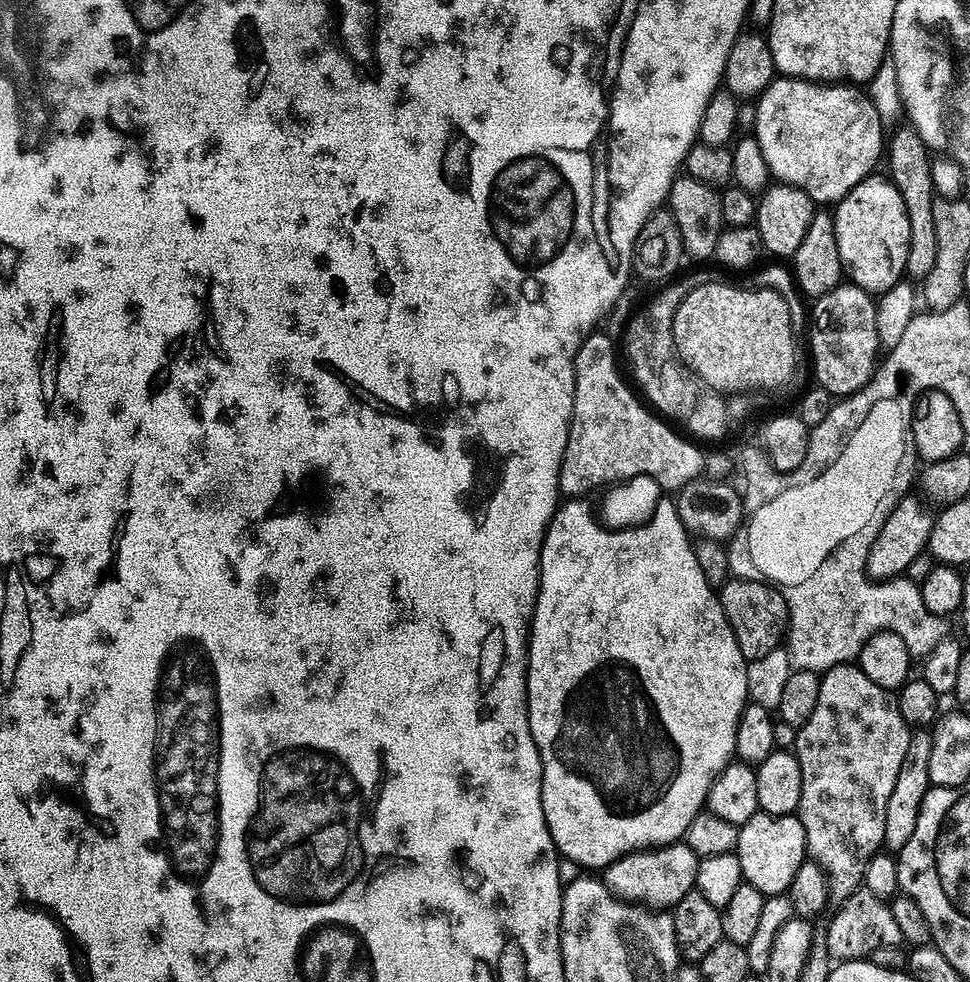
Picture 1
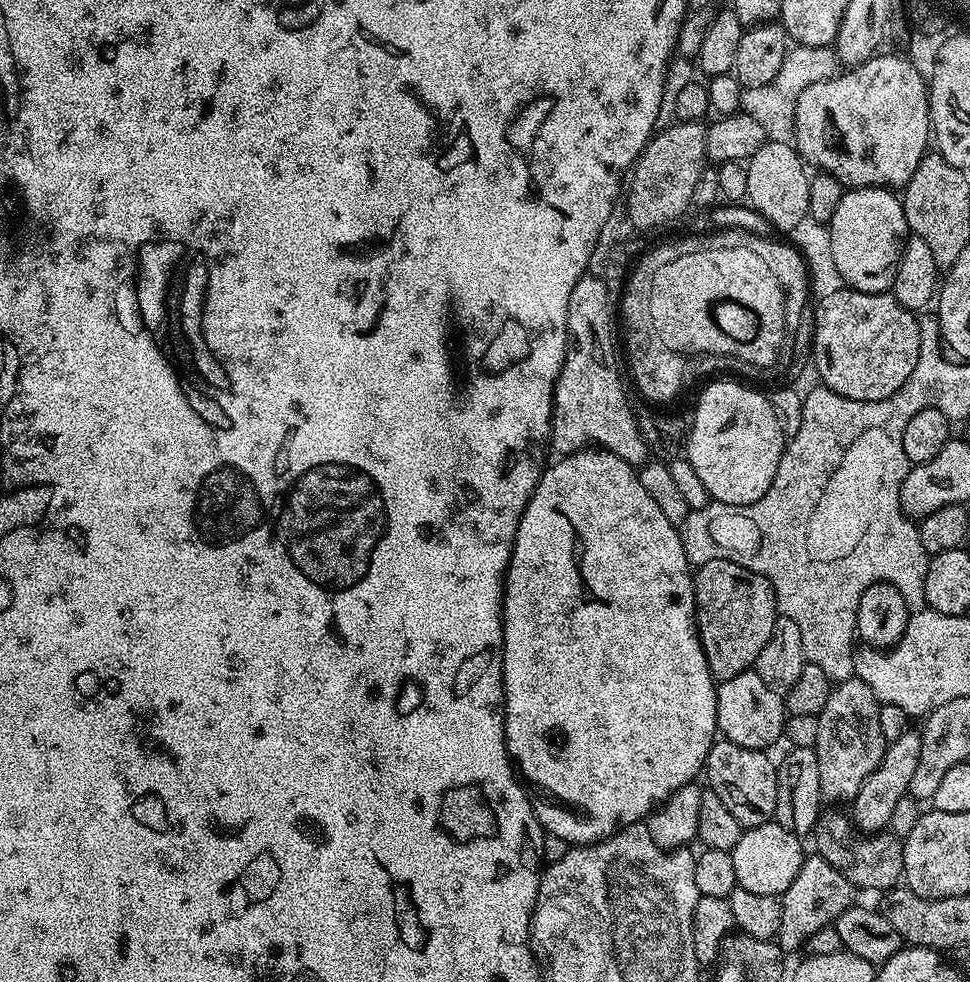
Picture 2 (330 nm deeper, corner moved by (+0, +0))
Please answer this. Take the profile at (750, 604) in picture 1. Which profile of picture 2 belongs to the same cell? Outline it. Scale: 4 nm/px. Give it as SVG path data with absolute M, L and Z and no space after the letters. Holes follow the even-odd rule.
M708 560L694 572L696 629L712 679L729 680L755 665L778 619L776 595L762 574L729 560Z

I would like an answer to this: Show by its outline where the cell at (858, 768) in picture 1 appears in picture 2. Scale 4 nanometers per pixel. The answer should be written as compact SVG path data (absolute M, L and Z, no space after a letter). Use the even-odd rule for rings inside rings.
M855 678L839 681L833 687L830 698L826 698L826 706L822 706L816 717L818 738L815 746L820 794L825 801L852 801L862 782L866 782L878 762L882 762L886 741L882 734L882 725L878 723L880 705L874 690L870 690L866 682Z

